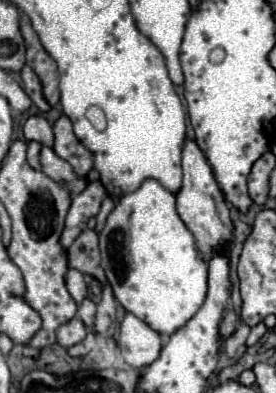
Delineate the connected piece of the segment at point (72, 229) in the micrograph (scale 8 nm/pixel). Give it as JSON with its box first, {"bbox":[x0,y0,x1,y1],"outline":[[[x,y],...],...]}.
{"bbox":[62,181,106,247],"outline":[[[92,181],[92,183],[88,183],[88,187],[82,193],[72,195],[72,205],[70,205],[70,211],[66,217],[66,227],[62,233],[64,247],[70,247],[72,241],[82,233],[82,229],[86,229],[88,219],[98,213],[104,197],[106,197],[106,189],[102,187],[100,181]]]}

